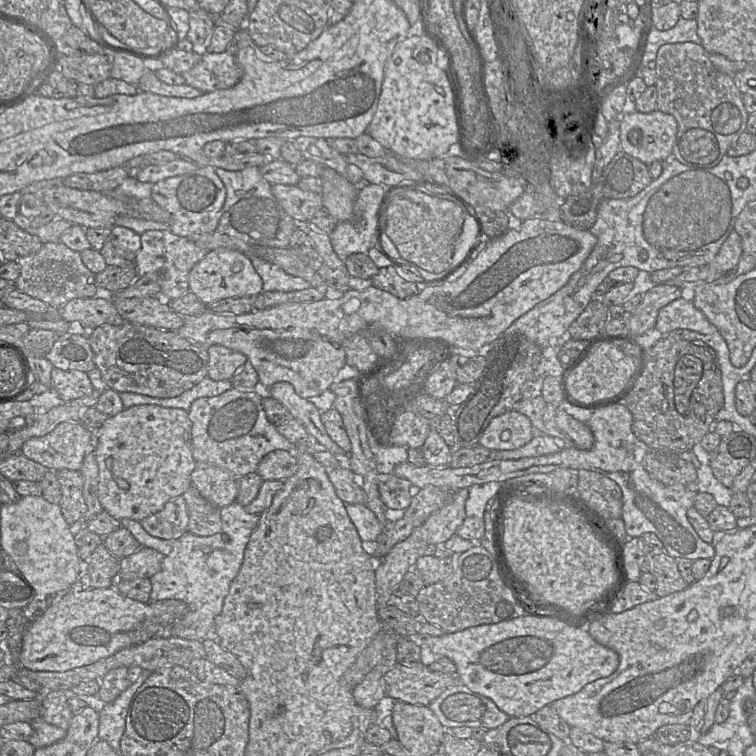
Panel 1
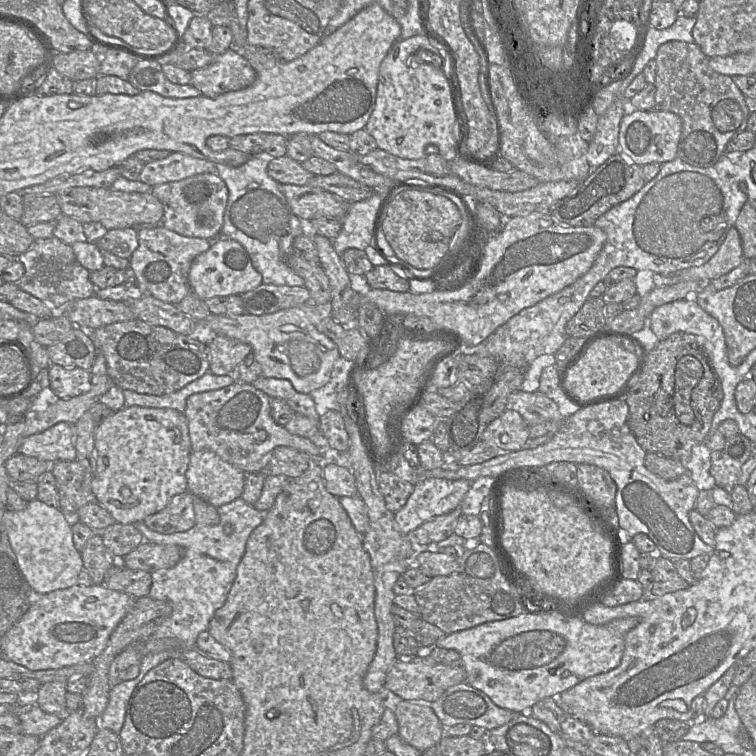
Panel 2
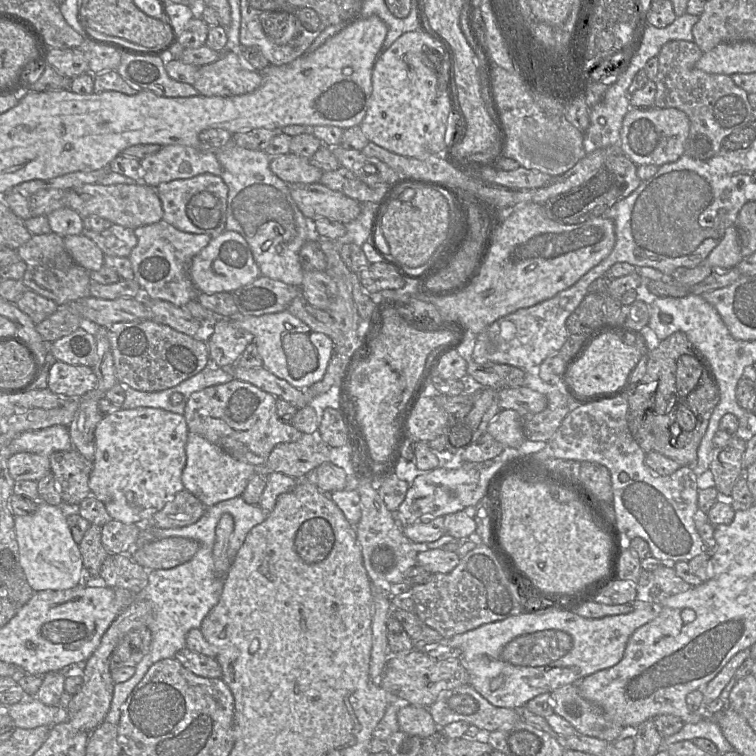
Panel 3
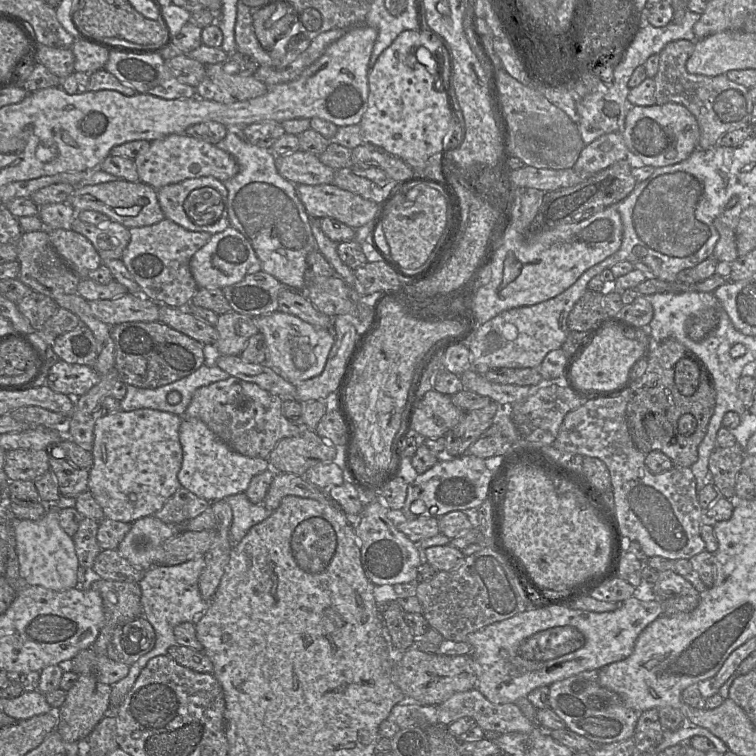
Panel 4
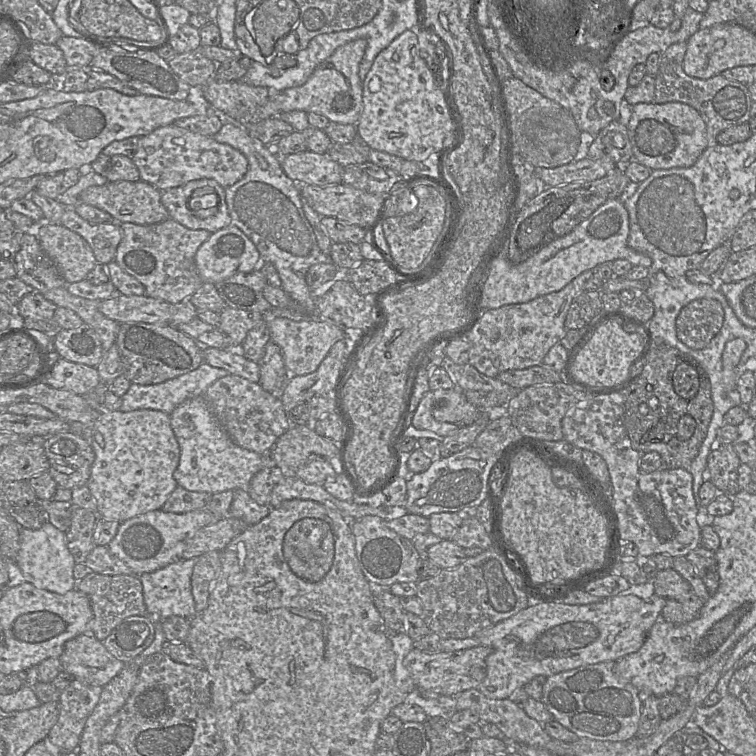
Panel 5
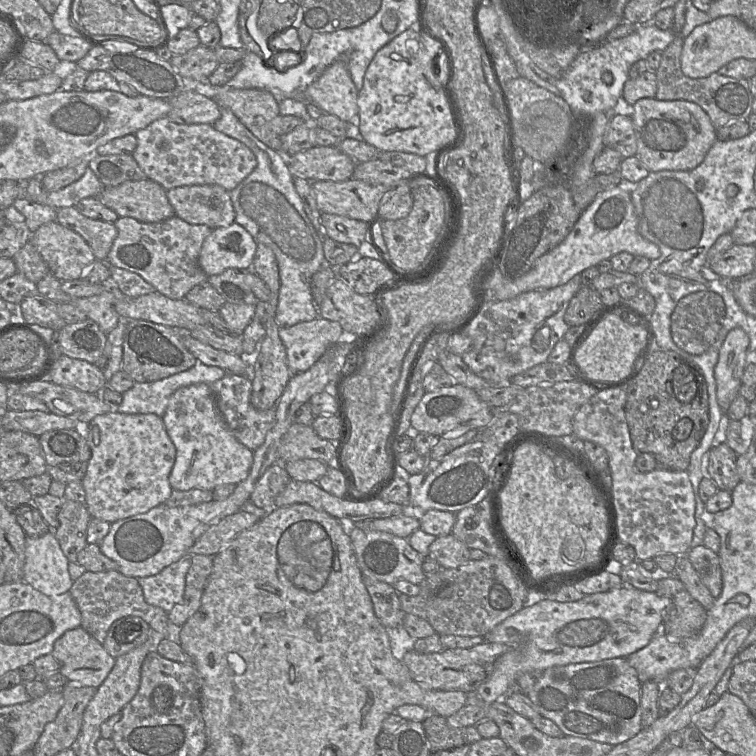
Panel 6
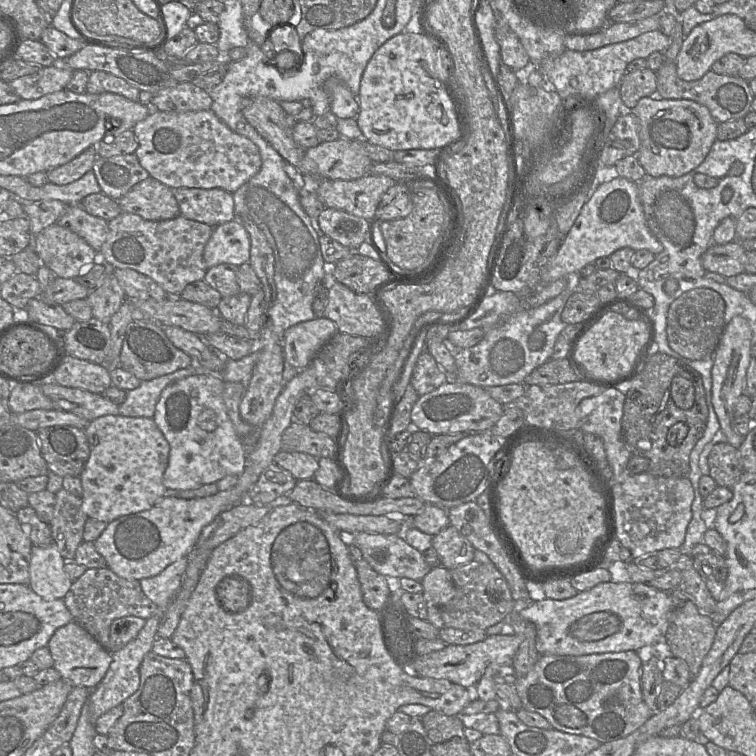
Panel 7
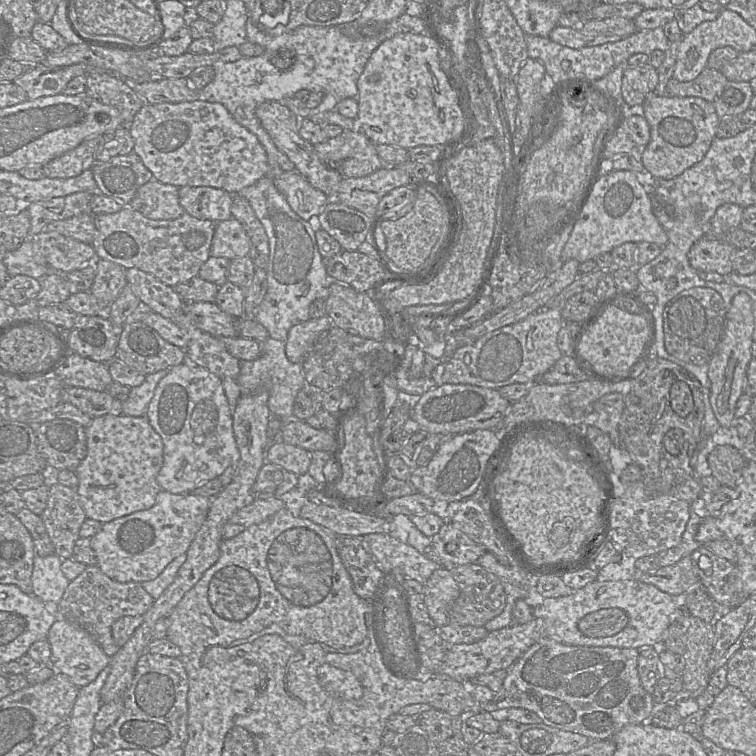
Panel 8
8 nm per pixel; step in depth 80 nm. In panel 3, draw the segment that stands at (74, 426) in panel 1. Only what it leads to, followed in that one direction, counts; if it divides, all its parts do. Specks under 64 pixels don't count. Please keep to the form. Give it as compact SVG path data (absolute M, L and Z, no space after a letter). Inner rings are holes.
M61 425L23 432L10 444L11 455L18 452L30 452L50 456L54 452L72 448L68 427Z

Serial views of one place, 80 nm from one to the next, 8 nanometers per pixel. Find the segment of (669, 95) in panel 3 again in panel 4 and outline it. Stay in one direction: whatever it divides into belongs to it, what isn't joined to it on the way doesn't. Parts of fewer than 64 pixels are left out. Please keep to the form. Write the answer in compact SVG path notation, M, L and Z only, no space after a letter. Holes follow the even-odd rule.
M677 40L668 43L659 53L659 70L655 77L655 102L681 104L696 118L700 129L698 148L709 149L719 145L720 138L727 132L751 125L754 103L749 89L731 81L726 75L704 76L691 74L686 69L686 62L692 55L695 41Z

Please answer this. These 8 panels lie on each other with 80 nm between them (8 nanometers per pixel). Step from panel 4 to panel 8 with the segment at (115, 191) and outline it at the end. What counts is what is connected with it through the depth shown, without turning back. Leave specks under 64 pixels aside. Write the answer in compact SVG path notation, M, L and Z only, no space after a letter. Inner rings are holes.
M155 178L142 185L130 203L125 205L153 220L174 220L186 213L179 201L179 188L175 185L161 183Z

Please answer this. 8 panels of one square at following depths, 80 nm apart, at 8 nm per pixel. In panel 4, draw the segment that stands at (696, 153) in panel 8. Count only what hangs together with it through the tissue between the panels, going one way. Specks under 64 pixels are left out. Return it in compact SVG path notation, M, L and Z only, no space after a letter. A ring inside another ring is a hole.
M666 103L652 106L631 106L623 138L634 159L654 168L677 164L687 159L697 148L700 129L694 115L683 105Z

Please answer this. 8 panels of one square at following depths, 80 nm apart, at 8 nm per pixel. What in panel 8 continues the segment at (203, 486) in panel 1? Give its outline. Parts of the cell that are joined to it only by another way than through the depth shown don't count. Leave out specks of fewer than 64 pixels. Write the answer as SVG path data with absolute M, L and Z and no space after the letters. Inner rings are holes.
M190 362L170 368L155 389L146 418L163 442L163 465L157 475L162 490L190 494L227 467L237 467L240 453L233 433L233 409L220 378L207 369Z

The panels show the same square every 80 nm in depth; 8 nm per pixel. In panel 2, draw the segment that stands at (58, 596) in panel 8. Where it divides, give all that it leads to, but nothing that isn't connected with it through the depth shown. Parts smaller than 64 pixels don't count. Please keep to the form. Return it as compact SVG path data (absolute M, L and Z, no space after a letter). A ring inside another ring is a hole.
M34 499L28 502L26 509L22 511L6 510L3 515L3 525L19 567L32 590L44 595L77 584L78 575L84 569L83 561L80 552L74 547L71 526L60 508L49 506Z

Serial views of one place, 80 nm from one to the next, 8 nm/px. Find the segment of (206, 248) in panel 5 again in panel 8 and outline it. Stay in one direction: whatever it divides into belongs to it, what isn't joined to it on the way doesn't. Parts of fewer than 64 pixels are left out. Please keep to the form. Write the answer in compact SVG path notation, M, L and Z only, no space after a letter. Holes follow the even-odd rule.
M231 217L217 223L210 256L223 257L229 260L249 256L251 242L242 224Z

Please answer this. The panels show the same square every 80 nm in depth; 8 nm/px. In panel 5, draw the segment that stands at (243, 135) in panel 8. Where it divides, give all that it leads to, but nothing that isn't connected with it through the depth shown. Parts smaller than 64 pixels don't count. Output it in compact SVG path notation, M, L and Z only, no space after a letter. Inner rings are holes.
M173 124L159 127L139 138L138 149L132 161L139 171L140 180L159 191L204 178L215 180L226 189L242 179L248 170L248 160L239 150L219 143L213 137L203 136Z

